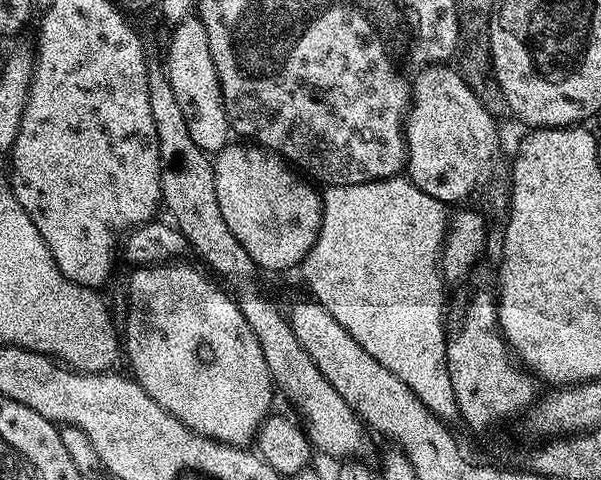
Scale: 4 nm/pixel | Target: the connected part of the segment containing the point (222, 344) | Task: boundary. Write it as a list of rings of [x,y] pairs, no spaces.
[[[169,260],[158,266],[142,266],[131,271],[132,275],[128,278],[128,290],[126,290],[128,319],[122,327],[122,350],[125,355],[128,353],[129,368],[127,367],[127,369],[138,385],[163,410],[170,412],[170,416],[174,416],[182,424],[186,424],[186,428],[190,428],[195,434],[201,434],[204,438],[213,438],[216,442],[225,442],[228,446],[251,447],[255,443],[261,424],[273,409],[274,383],[270,376],[270,368],[266,368],[266,356],[262,356],[262,347],[259,346],[250,324],[246,324],[246,316],[242,316],[235,297],[227,289],[221,288],[215,277],[209,276],[203,269],[200,271],[198,267],[191,266],[190,263],[184,261]]]

